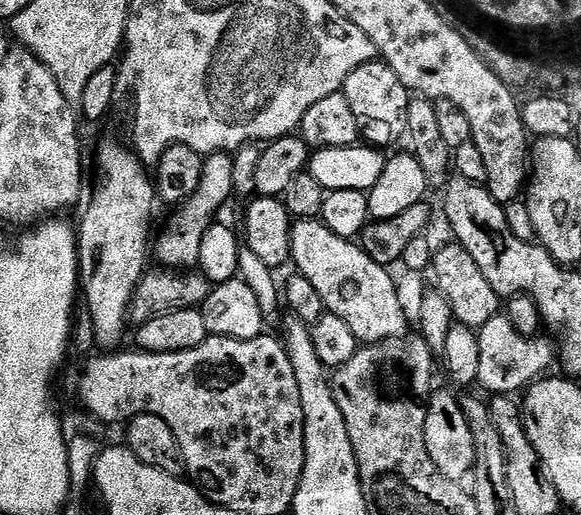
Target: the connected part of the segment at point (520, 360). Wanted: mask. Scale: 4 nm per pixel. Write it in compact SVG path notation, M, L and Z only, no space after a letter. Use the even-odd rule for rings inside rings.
M500 313L477 332L481 361L479 362L476 384L489 391L488 394L494 396L518 394L537 378L546 374L551 363L554 364L554 344L548 338L543 339L544 336L541 335L532 338L521 336L504 314Z

